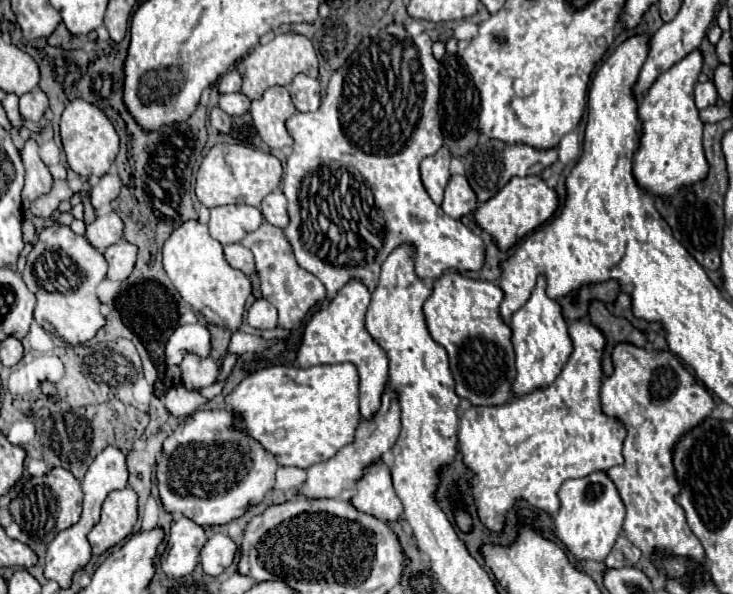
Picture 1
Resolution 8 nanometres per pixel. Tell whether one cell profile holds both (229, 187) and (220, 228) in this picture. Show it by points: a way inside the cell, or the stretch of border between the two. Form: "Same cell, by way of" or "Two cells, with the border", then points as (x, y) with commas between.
Two cells, with the border (210, 209), (216, 208), (217, 206), (226, 206), (229, 204), (248, 204), (249, 206), (260, 207)

